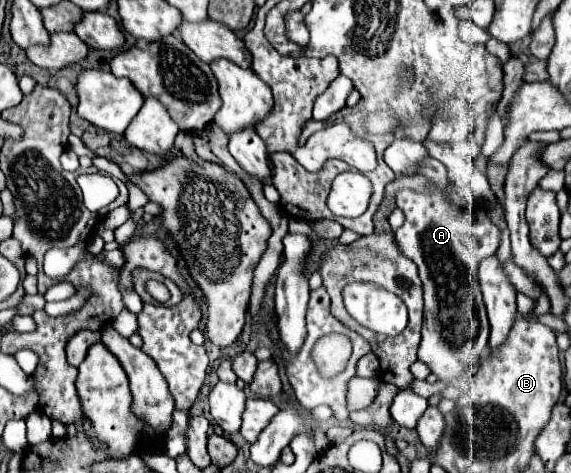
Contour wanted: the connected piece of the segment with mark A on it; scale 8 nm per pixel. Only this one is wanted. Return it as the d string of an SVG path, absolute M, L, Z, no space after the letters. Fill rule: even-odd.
M426 158L420 174L428 176L436 188L420 194L414 190L400 190L396 206L404 212L404 224L394 232L400 252L418 266L424 290L424 324L418 360L450 384L456 384L464 374L478 366L488 350L488 316L478 286L478 262L498 250L500 230L484 214L484 222L472 220L446 200L446 168L434 158Z

